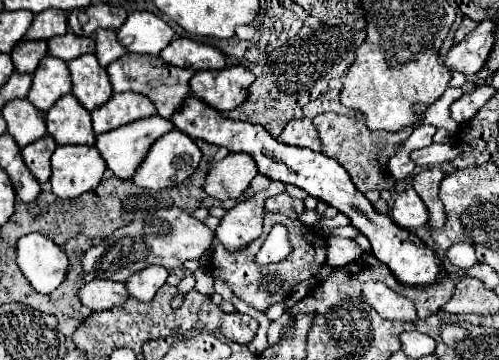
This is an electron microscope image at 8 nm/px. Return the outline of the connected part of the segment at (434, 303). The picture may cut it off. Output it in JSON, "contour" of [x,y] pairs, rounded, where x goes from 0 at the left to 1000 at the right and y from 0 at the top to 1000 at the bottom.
{"contour":[[[892,767],[884,789],[856,794],[856,800],[812,800],[808,789],[796,783],[796,811],[828,833],[836,856],[836,878],[864,878],[864,872],[876,872],[884,850],[896,844],[896,833],[904,833],[912,811],[912,789],[900,767]]]}

